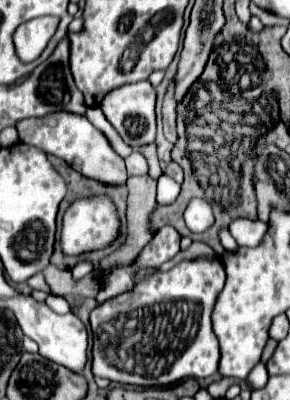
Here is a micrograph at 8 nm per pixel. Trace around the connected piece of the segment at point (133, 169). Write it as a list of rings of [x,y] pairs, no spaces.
[[[131,153],[131,155],[125,159],[125,165],[127,165],[127,173],[129,173],[129,175],[145,175],[145,173],[147,173],[147,161],[145,161],[143,155]]]

